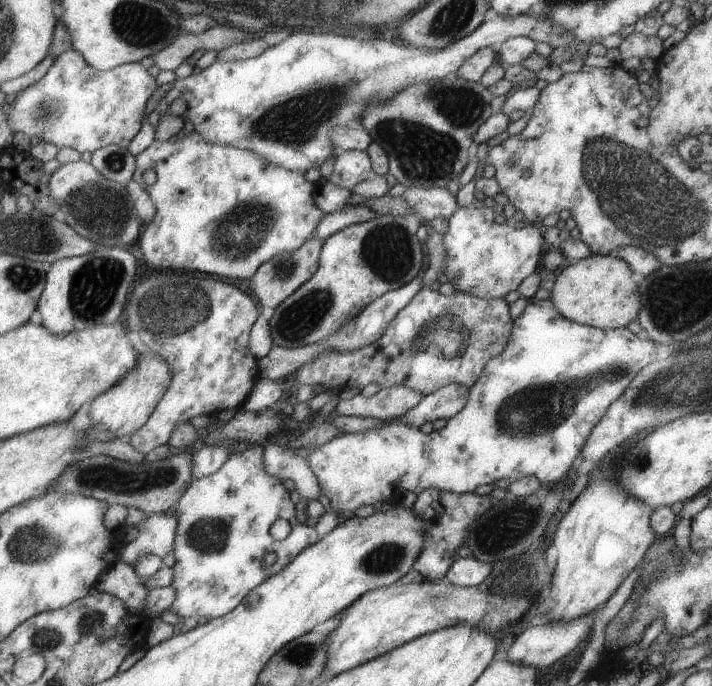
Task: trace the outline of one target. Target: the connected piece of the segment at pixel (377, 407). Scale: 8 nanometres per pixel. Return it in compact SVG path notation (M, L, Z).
M405 386L381 388L373 397L359 393L350 400L339 399L337 412L342 416L370 416L382 422L402 416L407 410L414 408L423 395Z

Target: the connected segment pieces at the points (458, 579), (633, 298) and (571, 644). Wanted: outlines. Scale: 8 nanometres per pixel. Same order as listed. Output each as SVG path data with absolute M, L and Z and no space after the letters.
M474 557L459 558L450 566L445 580L461 587L475 587L490 576L494 566Z
M590 255L561 269L550 298L568 320L599 329L627 328L638 318L642 302L628 263L619 256Z
M596 611L590 612L588 616L580 616L580 618L574 618L572 622L550 622L544 625L534 626L534 628L528 628L526 632L522 632L516 642L508 648L507 659L510 662L520 662L520 664L526 664L526 666L534 666L534 668L546 668L551 667L553 663L557 663L560 659L566 658L569 654L572 654L580 644L582 640L589 638L592 630Z

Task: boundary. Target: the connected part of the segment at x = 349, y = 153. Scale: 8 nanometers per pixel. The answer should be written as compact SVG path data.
M346 150L337 153L334 170L328 180L351 191L359 182L374 180L376 176L367 151Z

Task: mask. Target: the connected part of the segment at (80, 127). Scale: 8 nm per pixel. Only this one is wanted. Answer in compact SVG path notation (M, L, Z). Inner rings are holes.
M75 49L63 52L60 56L56 57L56 62L52 64L52 68L46 73L46 76L42 78L42 80L38 80L36 84L29 86L28 88L23 88L22 92L18 92L15 101L12 103L12 108L8 110L8 114L6 114L7 122L10 124L10 128L14 133L16 132L24 132L28 136L39 136L43 141L55 144L58 149L64 148L64 146L70 146L70 148L74 148L78 150L80 153L91 152L93 153L95 150L101 149L102 147L108 145L118 145L124 148L127 148L132 139L138 132L140 132L142 128L142 122L147 118L146 112L146 102L150 99L152 94L156 92L159 86L156 84L156 78L152 77L146 68L142 66L140 63L128 63L123 64L117 67L114 67L110 70L96 70L93 66L90 66L84 60L84 56L80 54L80 52Z

